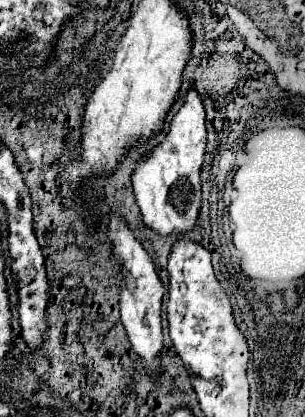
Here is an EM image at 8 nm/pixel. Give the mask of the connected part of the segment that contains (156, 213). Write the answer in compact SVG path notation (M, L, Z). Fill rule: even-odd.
M190 90L184 106L178 110L170 124L170 132L158 148L138 162L136 172L132 174L136 202L142 212L142 220L160 236L172 232L190 232L194 230L200 206L202 206L202 182L200 170L206 154L206 124L204 124L204 106L196 90Z

